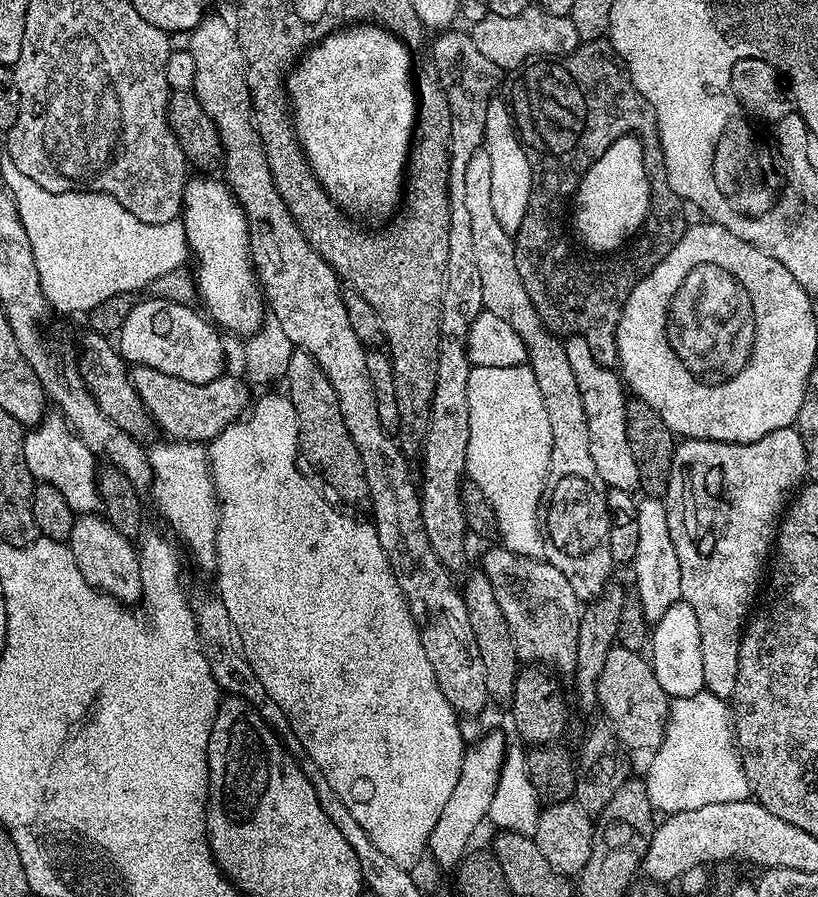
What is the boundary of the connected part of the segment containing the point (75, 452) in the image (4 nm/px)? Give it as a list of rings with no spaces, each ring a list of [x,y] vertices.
[[[59,414],[45,415],[39,424],[24,433],[24,457],[30,474],[41,484],[54,486],[77,514],[92,514],[100,508],[100,491],[96,485],[98,460],[77,438],[67,420]]]

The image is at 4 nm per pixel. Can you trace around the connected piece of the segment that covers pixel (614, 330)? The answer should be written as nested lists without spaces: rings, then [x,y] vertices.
[[[607,39],[590,40],[581,43],[576,51],[571,52],[569,56],[561,56],[559,58],[540,58],[535,62],[529,62],[515,69],[512,80],[512,100],[510,99],[510,111],[512,113],[512,122],[516,125],[516,134],[520,138],[520,143],[524,146],[524,152],[532,152],[532,160],[530,164],[536,164],[536,172],[540,172],[540,180],[544,180],[544,184],[548,184],[548,188],[560,188],[560,192],[568,192],[568,188],[572,188],[572,184],[576,184],[576,176],[580,176],[580,172],[584,172],[584,164],[588,164],[588,160],[592,160],[592,156],[602,156],[604,148],[608,148],[608,144],[612,144],[612,140],[616,140],[616,136],[627,136],[633,130],[643,130],[645,140],[645,152],[648,157],[646,162],[646,178],[650,182],[650,190],[652,191],[652,208],[647,212],[644,218],[644,225],[648,227],[648,236],[644,236],[644,240],[640,240],[640,244],[636,244],[636,252],[628,252],[628,256],[620,256],[620,260],[608,260],[608,264],[576,264],[576,260],[572,260],[572,256],[564,256],[564,244],[560,244],[560,236],[556,236],[556,228],[553,223],[548,224],[548,212],[544,212],[544,224],[540,224],[540,232],[532,231],[528,236],[528,231],[524,232],[524,236],[515,233],[514,240],[531,240],[532,242],[540,240],[540,248],[524,248],[524,256],[528,256],[528,260],[532,260],[532,252],[536,252],[536,260],[532,260],[532,264],[528,264],[528,268],[517,268],[518,274],[524,272],[522,282],[526,286],[526,294],[530,294],[530,302],[534,302],[534,310],[538,314],[538,318],[542,318],[542,322],[550,332],[557,334],[571,334],[586,338],[586,346],[590,346],[594,350],[594,358],[598,358],[598,362],[602,366],[615,369],[618,364],[618,346],[616,345],[616,335],[618,334],[618,322],[622,318],[622,310],[626,306],[626,302],[630,298],[630,294],[634,290],[632,280],[636,280],[636,276],[640,276],[643,280],[646,278],[644,272],[650,274],[654,270],[654,266],[658,266],[658,262],[662,262],[662,258],[666,258],[666,254],[670,254],[672,247],[678,243],[682,235],[682,229],[685,227],[686,221],[680,211],[686,208],[685,201],[681,200],[680,195],[672,189],[670,182],[664,179],[664,158],[657,152],[657,141],[659,134],[656,133],[656,111],[650,106],[650,102],[646,102],[644,93],[639,92],[634,86],[632,75],[628,72],[628,65],[624,59],[614,50],[614,46]]]

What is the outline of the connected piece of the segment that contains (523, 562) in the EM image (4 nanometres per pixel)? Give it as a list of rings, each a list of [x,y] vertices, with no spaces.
[[[497,546],[485,554],[482,571],[486,578],[490,578],[490,586],[494,586],[494,598],[498,598],[498,606],[506,618],[506,626],[510,626],[517,661],[528,666],[547,666],[557,673],[575,673],[582,602],[577,599],[570,582],[566,582],[562,570],[555,568],[547,559],[523,556],[509,548]]]

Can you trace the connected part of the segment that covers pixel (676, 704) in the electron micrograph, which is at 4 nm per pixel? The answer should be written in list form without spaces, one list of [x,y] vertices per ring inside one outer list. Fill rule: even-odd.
[[[707,690],[669,703],[664,741],[653,756],[656,757],[649,762],[648,776],[645,775],[643,781],[657,813],[685,812],[698,810],[698,806],[749,799],[748,779],[736,747],[736,734],[732,731],[729,701]]]

